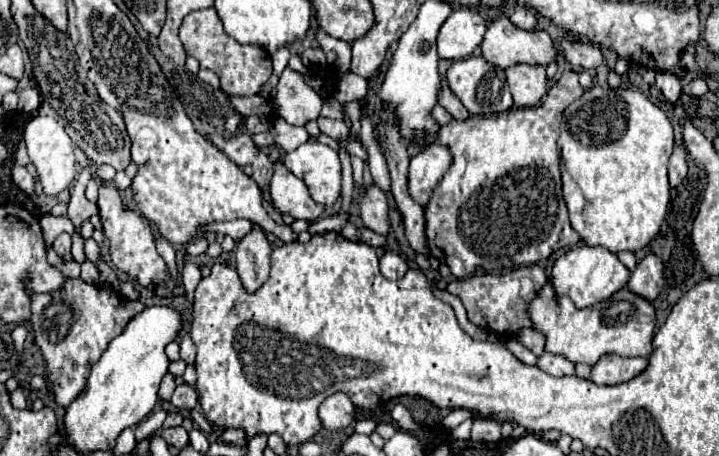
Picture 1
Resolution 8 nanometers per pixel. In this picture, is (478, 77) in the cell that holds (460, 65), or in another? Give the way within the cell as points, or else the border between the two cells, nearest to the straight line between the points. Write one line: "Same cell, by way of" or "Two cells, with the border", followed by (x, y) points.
Same cell, by way of (472, 68)

